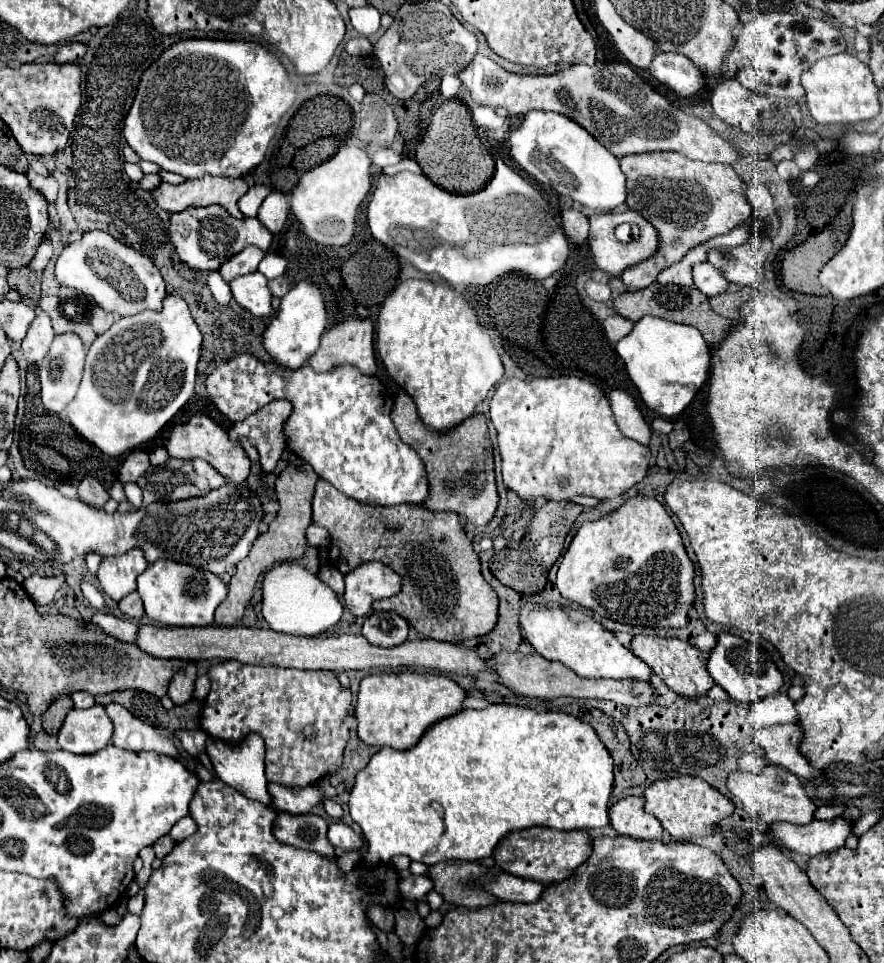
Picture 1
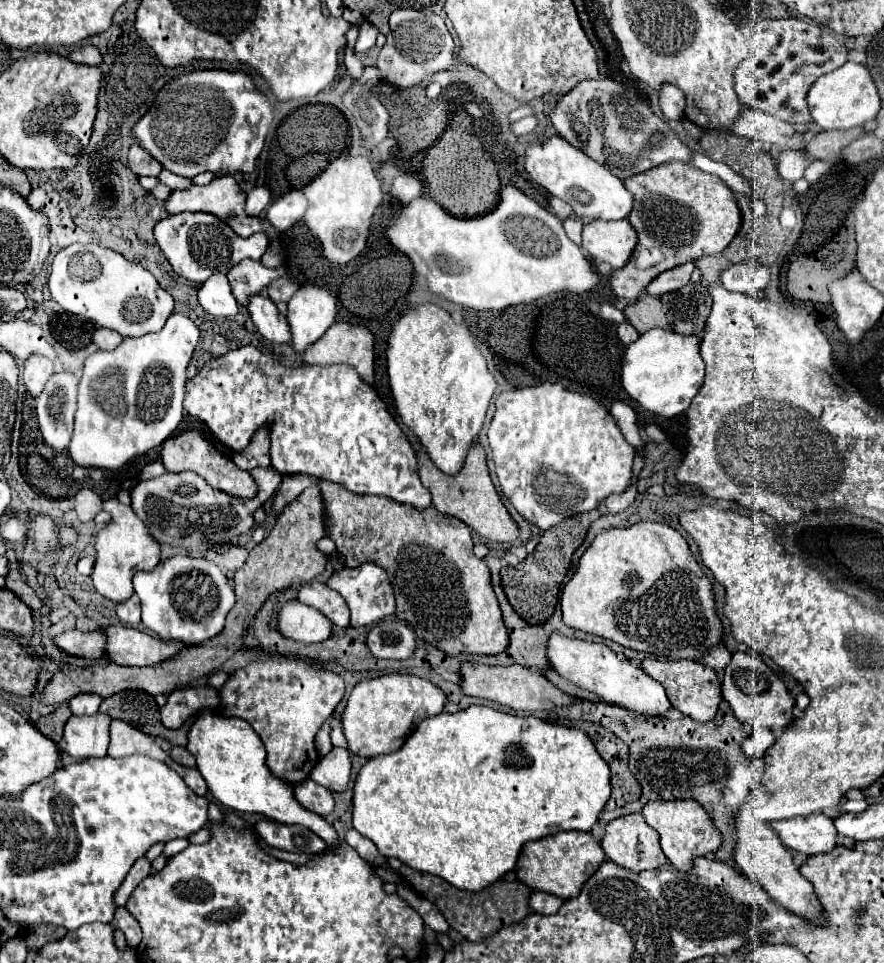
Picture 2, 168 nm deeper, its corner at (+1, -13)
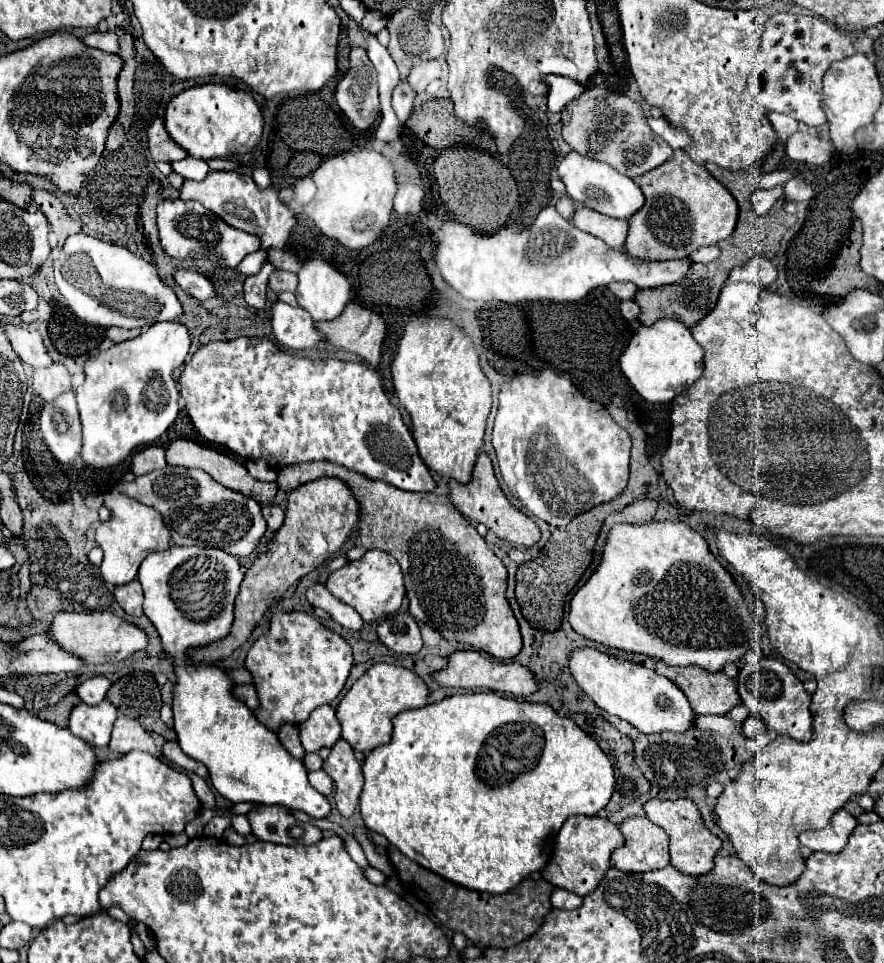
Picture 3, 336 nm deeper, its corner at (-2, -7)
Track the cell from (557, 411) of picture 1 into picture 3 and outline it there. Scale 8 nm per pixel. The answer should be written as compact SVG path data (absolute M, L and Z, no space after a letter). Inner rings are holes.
M552 369L538 375L516 375L500 387L492 445L502 479L526 511L544 519L550 527L566 527L580 513L614 499L626 489L630 475L630 443L626 429L608 415L604 405L586 399L568 379L562 379Z

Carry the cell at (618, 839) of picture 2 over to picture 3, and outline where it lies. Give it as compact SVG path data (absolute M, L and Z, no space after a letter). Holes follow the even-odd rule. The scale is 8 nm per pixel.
M632 817L626 819L620 825L622 833L624 833L624 847L616 849L612 853L612 865L620 871L626 873L646 873L646 871L656 871L656 869L664 869L670 863L670 855L668 855L668 835L662 827L656 827L652 821L648 821L648 817Z

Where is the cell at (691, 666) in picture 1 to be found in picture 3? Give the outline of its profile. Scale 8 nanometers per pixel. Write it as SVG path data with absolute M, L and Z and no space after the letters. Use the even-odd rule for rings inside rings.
M656 661L654 671L684 691L696 715L724 715L742 703L736 679L726 677L722 671L710 673L700 667L670 667L664 661Z

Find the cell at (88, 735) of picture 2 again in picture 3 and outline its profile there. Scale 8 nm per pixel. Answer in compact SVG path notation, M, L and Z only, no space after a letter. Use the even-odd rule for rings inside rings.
M104 699L98 705L78 703L70 713L70 731L94 747L106 747L110 741L112 725L118 717L116 707Z

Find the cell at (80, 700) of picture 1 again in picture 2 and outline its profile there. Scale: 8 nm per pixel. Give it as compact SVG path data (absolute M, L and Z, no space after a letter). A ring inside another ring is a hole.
M83 693L83 695L77 695L69 701L69 707L73 711L73 715L95 715L97 709L99 709L99 703L103 699L93 695L93 693Z

